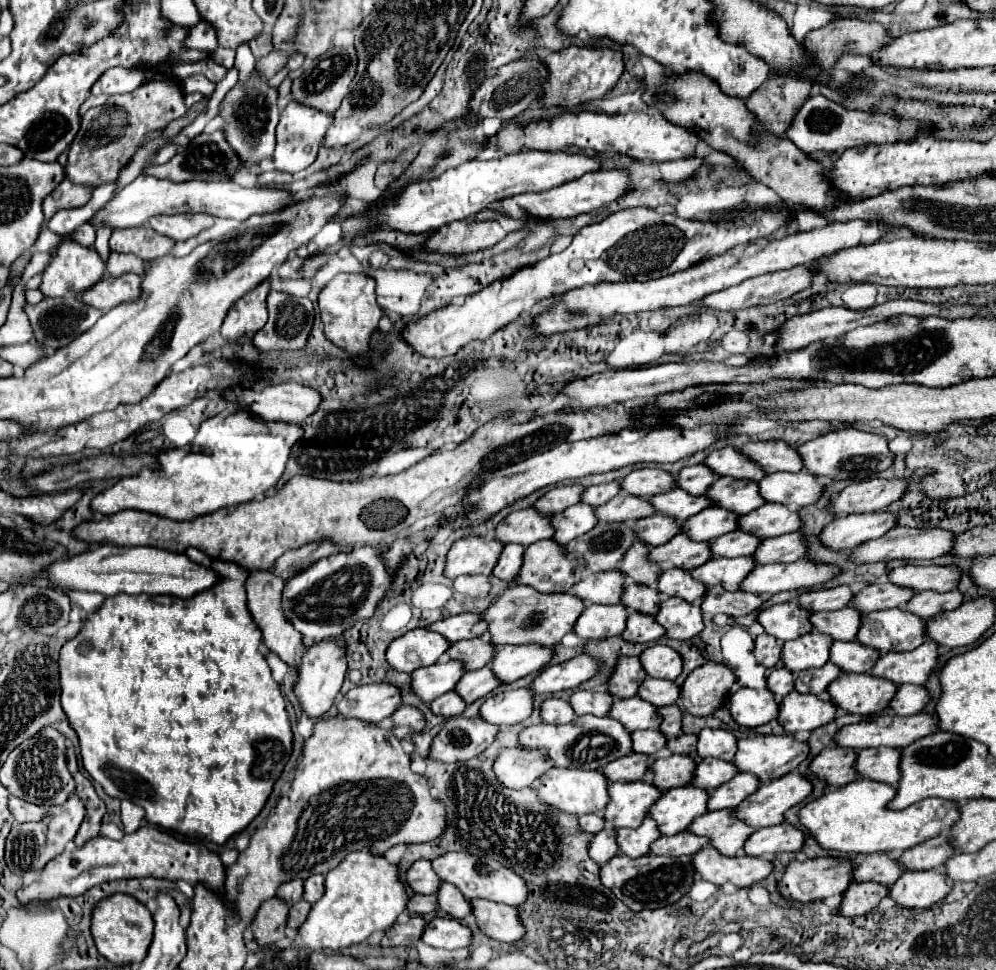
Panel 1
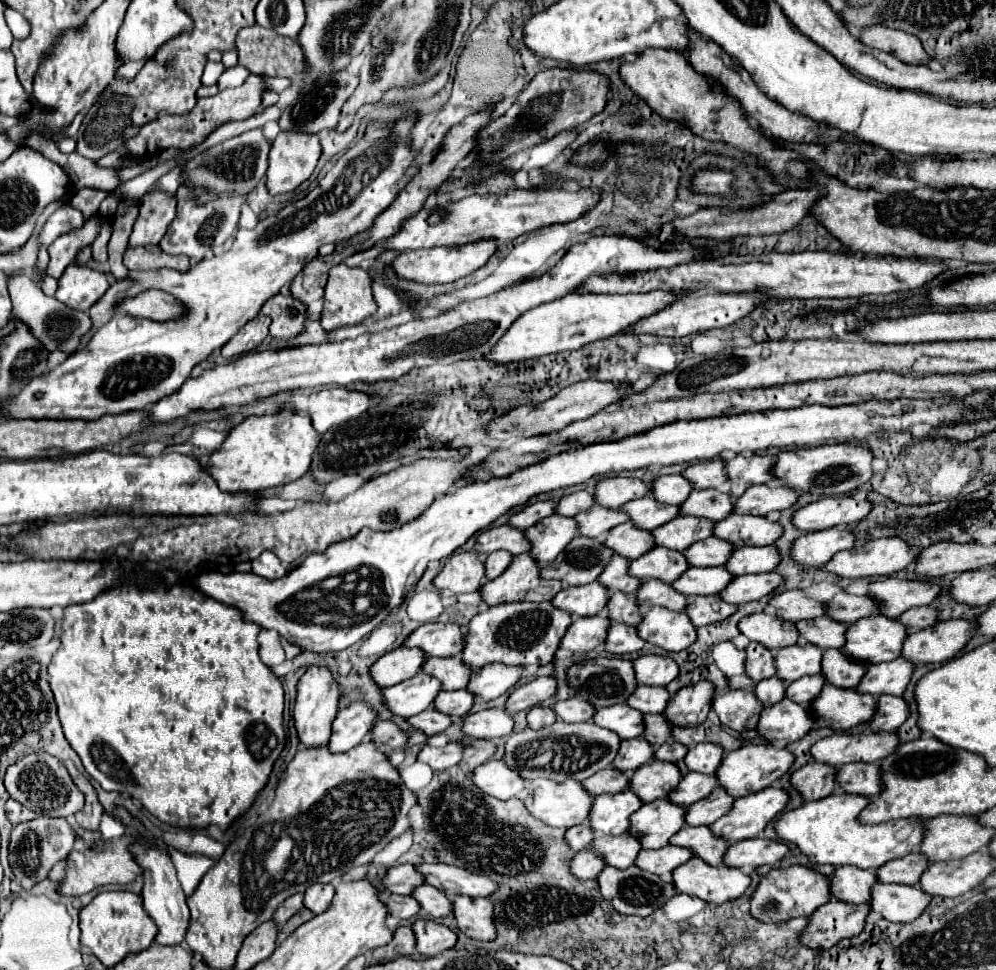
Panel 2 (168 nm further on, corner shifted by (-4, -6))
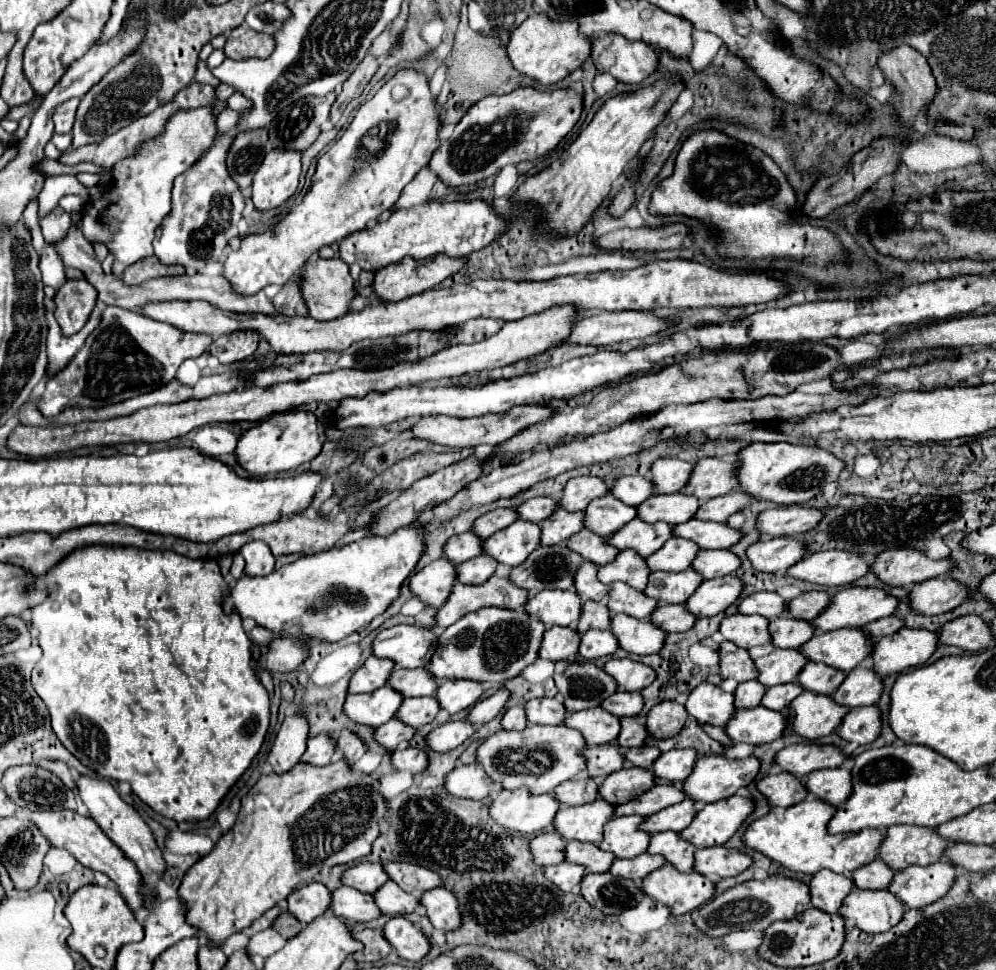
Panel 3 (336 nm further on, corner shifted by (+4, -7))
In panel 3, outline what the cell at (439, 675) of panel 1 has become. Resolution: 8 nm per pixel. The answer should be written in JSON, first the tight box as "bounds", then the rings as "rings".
{"bounds":[344,686,404,726],"rings":[[[382,686],[368,694],[348,694],[344,712],[350,720],[368,726],[382,726],[392,720],[398,712],[398,706],[404,702],[398,690],[390,690],[390,686]]]}

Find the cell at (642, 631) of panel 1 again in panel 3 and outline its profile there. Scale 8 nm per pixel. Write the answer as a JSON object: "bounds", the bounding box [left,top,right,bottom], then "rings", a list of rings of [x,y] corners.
{"bounds":[580,630,618,660],"rings":[[[588,630],[580,642],[580,656],[584,660],[596,660],[602,656],[610,656],[618,650],[618,640],[612,630]]]}

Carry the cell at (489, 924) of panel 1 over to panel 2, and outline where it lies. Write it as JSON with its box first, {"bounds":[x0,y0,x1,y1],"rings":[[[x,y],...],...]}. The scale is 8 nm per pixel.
{"bounds":[452,895,494,941],"rings":[[[458,895],[452,899],[452,915],[458,929],[480,941],[494,939],[494,911],[486,897],[466,897]]]}

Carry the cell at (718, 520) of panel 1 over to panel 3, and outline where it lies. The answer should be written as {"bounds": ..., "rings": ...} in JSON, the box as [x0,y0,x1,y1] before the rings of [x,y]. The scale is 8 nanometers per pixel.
{"bounds":[608,518,674,558],"rings":[[[636,518],[636,520],[628,522],[624,528],[620,528],[618,534],[610,536],[608,542],[612,546],[616,546],[618,550],[632,548],[640,556],[648,558],[658,548],[662,548],[668,542],[668,538],[672,538],[670,530],[674,530],[674,526],[670,526],[666,522],[650,524],[650,522],[642,522]]]}

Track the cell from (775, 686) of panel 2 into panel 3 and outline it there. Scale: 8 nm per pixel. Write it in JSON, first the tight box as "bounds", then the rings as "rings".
{"bounds":[734,680,766,708],"rings":[[[758,680],[742,682],[742,684],[738,684],[738,688],[734,692],[734,696],[736,696],[734,706],[736,708],[756,708],[762,704],[764,694],[766,694],[766,688]]]}

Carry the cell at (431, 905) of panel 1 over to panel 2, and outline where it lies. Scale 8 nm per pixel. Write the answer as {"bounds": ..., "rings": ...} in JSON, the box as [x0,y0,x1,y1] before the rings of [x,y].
{"bounds":[378,895,418,919],"rings":[[[378,895],[380,901],[386,905],[388,915],[396,917],[396,919],[410,919],[414,915],[418,915],[418,903],[412,897],[402,897],[402,895]]]}

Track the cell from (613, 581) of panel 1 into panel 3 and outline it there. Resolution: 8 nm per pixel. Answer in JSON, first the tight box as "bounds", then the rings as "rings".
{"bounds":[526,590,582,626],"rings":[[[542,590],[526,602],[526,612],[540,618],[546,626],[576,626],[582,614],[582,598],[574,590]]]}

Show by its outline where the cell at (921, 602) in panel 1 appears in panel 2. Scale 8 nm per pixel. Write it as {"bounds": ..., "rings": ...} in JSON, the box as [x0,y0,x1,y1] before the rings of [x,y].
{"bounds":[898,605,936,631],"rings":[[[934,605],[918,607],[918,609],[908,609],[906,613],[902,613],[902,617],[898,617],[898,621],[900,621],[908,631],[926,629],[926,627],[930,627],[930,625],[936,623]]]}

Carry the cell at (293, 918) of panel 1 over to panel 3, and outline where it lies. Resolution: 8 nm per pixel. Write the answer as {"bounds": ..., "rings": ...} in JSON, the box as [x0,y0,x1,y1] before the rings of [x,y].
{"bounds":[272,912,304,940],"rings":[[[282,912],[282,914],[276,918],[276,922],[274,922],[272,928],[274,928],[284,940],[290,940],[290,938],[294,938],[294,936],[304,928],[304,924],[298,922],[298,918],[294,918],[290,912]]]}

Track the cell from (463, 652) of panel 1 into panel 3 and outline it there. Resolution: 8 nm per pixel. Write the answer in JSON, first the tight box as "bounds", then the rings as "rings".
{"bounds":[388,668,438,698],"rings":[[[396,668],[392,672],[388,684],[392,688],[396,688],[400,694],[404,694],[406,698],[430,696],[430,694],[434,694],[434,690],[438,690],[436,678],[430,678],[430,672],[426,668],[418,668],[418,670]]]}

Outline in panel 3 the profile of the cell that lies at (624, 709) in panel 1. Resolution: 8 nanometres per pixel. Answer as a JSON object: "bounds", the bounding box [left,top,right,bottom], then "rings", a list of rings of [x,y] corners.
{"bounds":[566,708,620,746],"rings":[[[586,708],[580,712],[574,712],[566,718],[566,726],[576,728],[582,732],[586,742],[590,746],[594,744],[608,744],[618,738],[618,722],[620,718],[610,714],[608,710],[598,708]]]}

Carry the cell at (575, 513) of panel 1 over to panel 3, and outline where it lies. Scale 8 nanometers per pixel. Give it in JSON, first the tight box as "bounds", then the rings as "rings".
{"bounds":[484,520,542,566],"rings":[[[518,520],[484,540],[484,552],[506,566],[520,566],[540,546],[542,528],[536,522]]]}

